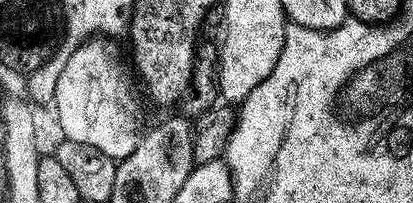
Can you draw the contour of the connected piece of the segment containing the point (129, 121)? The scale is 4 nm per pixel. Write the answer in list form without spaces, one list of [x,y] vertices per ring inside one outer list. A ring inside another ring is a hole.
[[[106,39],[83,41],[69,62],[65,62],[65,70],[61,70],[61,78],[57,78],[53,109],[66,139],[85,142],[85,146],[102,150],[118,162],[131,154],[139,141],[139,108],[135,105],[135,96],[131,93],[122,62],[103,40]]]

